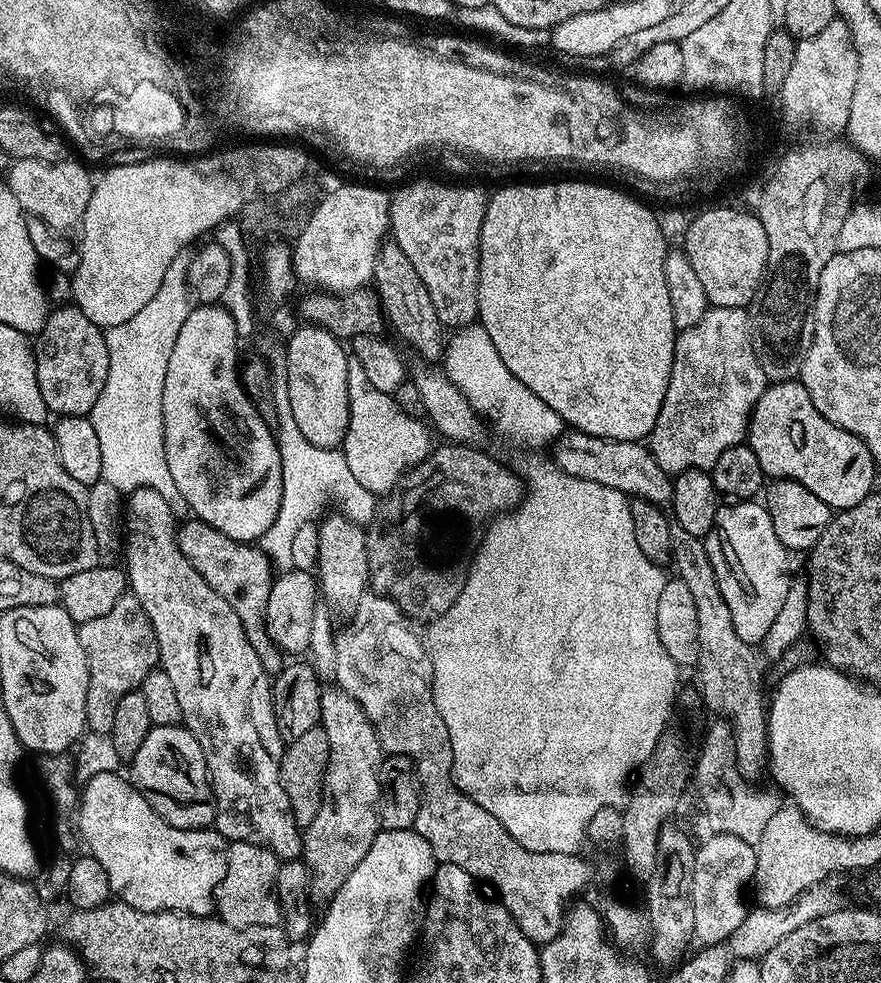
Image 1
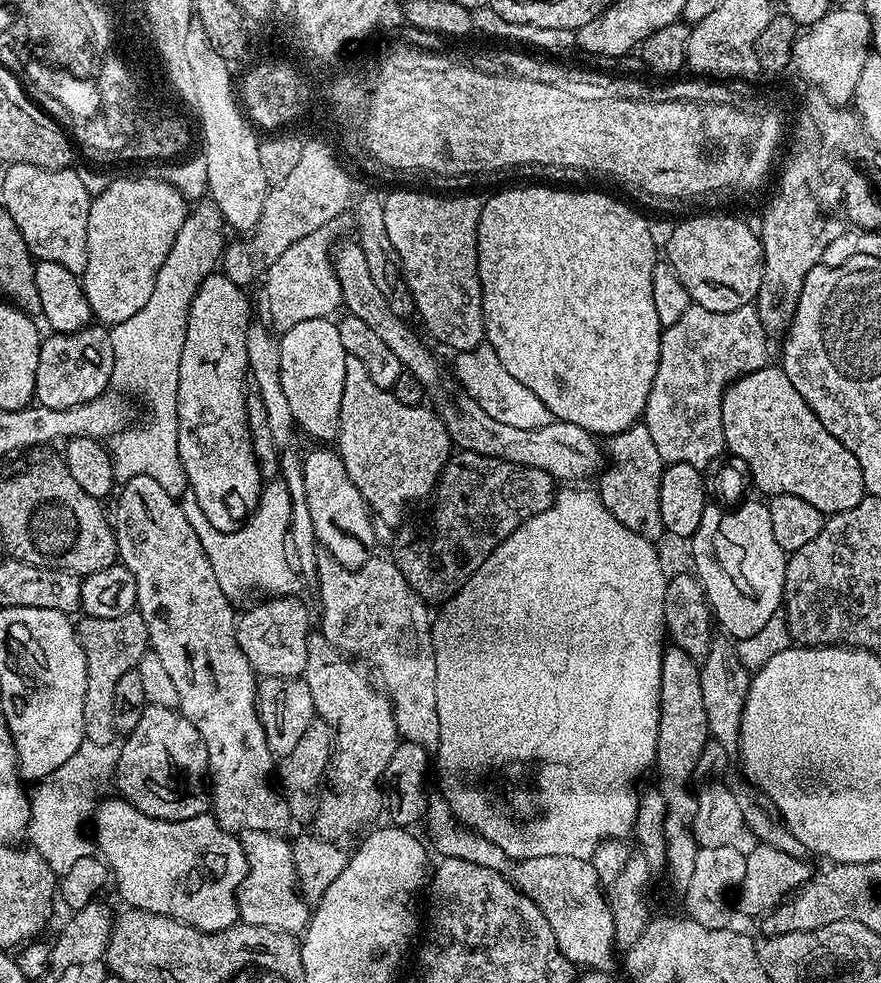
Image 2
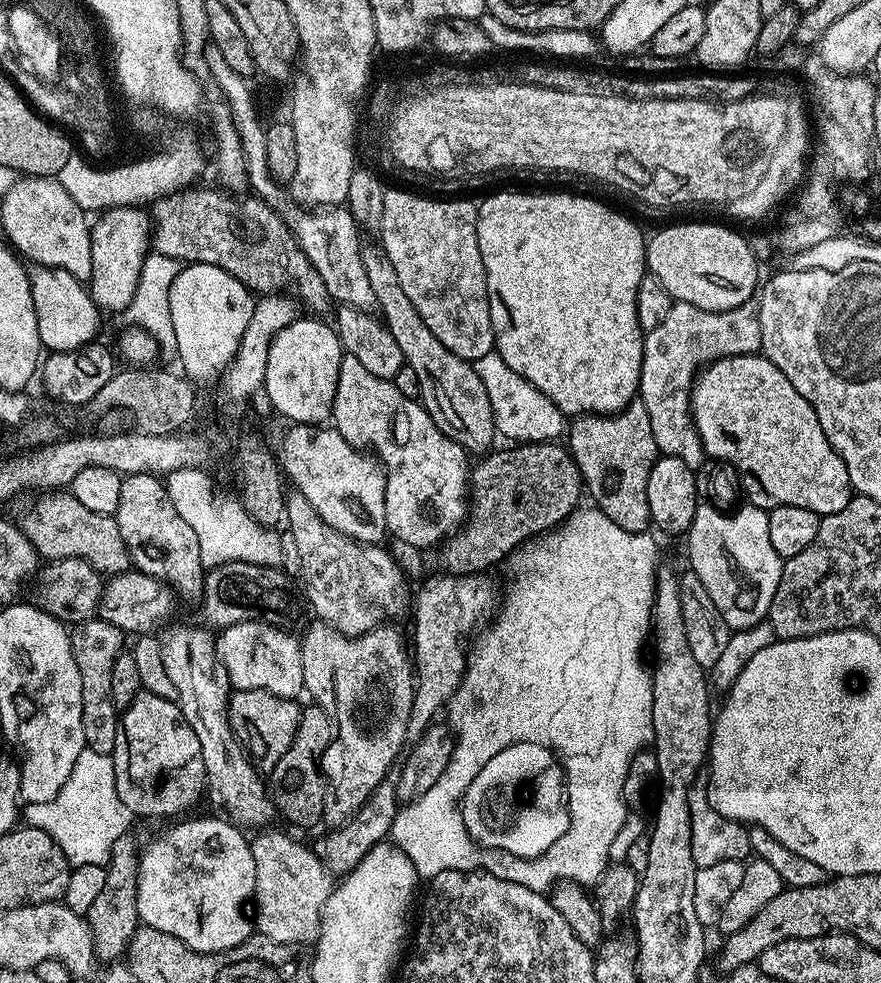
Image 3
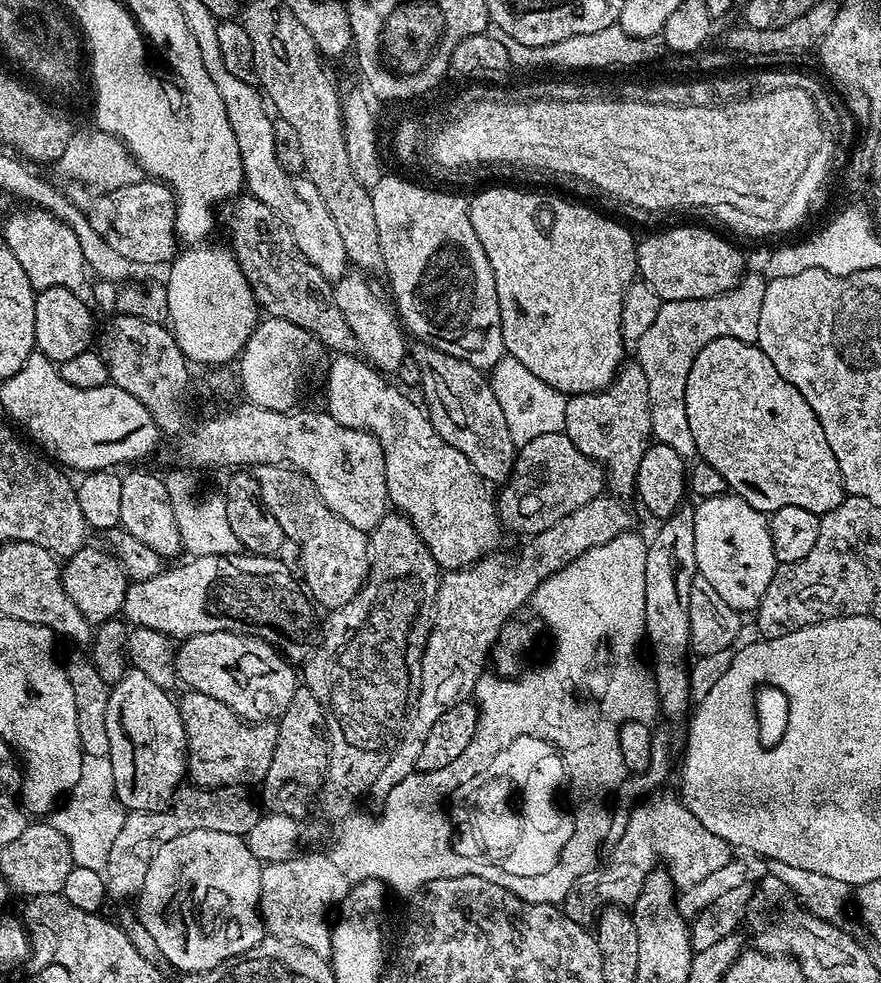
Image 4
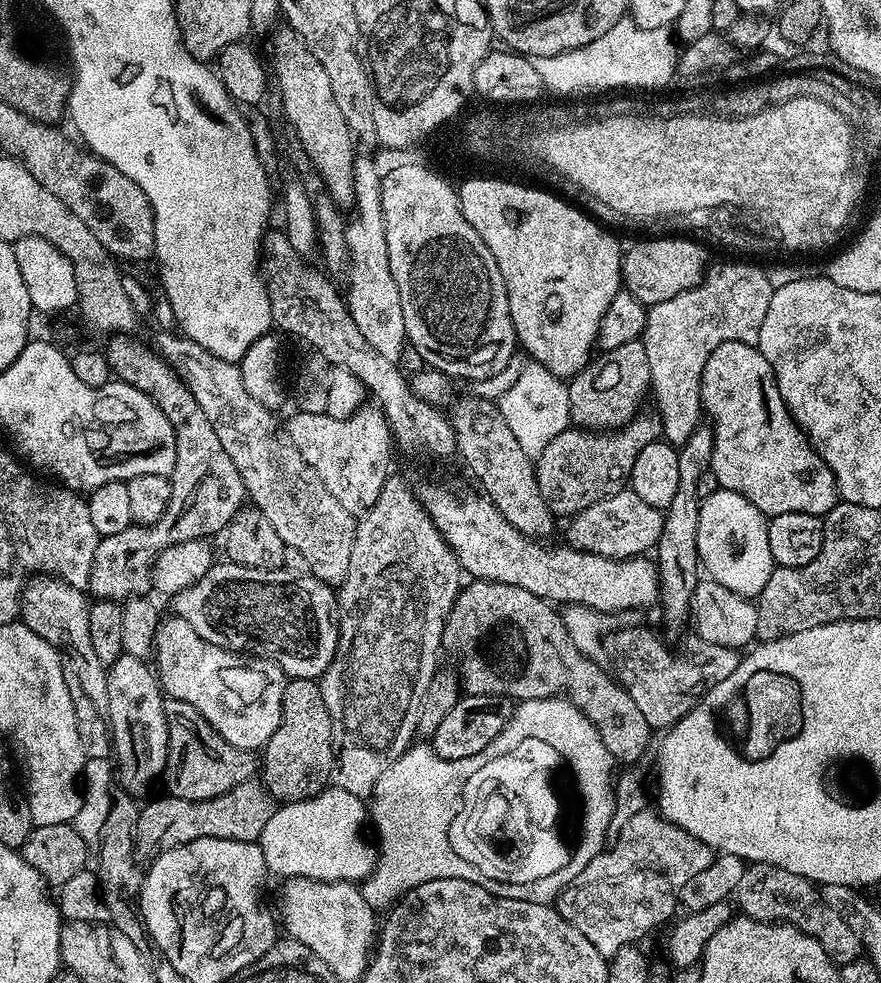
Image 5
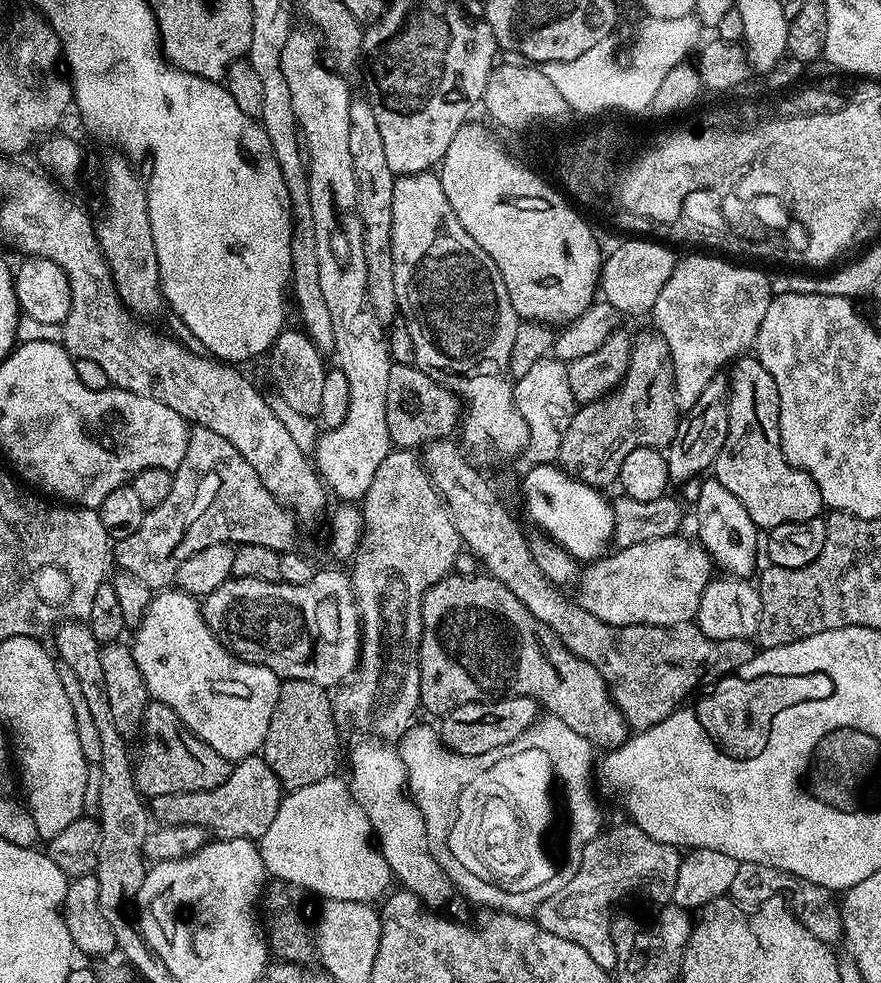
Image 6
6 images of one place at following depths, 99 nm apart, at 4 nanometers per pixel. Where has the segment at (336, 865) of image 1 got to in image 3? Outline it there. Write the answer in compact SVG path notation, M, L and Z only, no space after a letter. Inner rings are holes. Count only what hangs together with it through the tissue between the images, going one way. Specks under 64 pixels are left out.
M316 618L313 621L300 640L302 678L304 692L312 695L316 699L313 701L334 718L332 745L325 750L324 757L320 760L320 770L324 773L326 785L323 823L328 824L329 829L334 829L342 827L367 802L380 781L389 775L392 763L394 768L405 747L408 740L408 719L412 709L414 660L406 647L405 637L403 640L396 628L381 626L363 632L360 636L347 636L324 620Z

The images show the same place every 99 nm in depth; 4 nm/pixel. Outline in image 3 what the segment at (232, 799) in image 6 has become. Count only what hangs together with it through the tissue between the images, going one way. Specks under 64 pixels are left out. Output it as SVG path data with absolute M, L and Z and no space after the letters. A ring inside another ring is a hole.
M132 834L119 837L113 844L111 856L106 865L106 882L98 898L90 905L86 919L92 930L92 945L97 961L112 960L127 949L133 933L138 927L136 915L136 871L140 868L138 844Z

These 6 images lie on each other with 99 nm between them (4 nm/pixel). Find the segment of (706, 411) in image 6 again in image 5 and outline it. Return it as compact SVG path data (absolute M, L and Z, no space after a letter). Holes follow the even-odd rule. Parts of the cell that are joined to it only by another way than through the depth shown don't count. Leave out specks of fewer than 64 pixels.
M701 426L686 438L684 444L678 448L678 491L674 494L674 502L664 512L664 526L662 528L662 538L658 540L654 549L654 563L656 572L660 576L660 598L658 608L664 611L664 620L672 628L680 628L690 620L692 611L692 599L696 585L702 579L702 565L700 555L696 547L698 546L698 514L700 513L700 502L702 491L700 492L700 479L709 475L712 467L712 451L714 450L714 438L712 429L708 426Z

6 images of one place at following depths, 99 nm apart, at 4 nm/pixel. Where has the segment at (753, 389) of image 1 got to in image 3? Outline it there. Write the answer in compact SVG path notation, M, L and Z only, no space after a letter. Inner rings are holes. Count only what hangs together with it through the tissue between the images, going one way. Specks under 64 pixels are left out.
M749 302L725 312L698 310L698 306L673 303L666 318L646 333L641 354L638 398L646 406L646 414L650 414L650 430L654 434L657 453L682 458L686 466L699 469L706 457L696 425L692 423L690 397L700 369L724 356L747 356L760 351L760 314L755 303Z

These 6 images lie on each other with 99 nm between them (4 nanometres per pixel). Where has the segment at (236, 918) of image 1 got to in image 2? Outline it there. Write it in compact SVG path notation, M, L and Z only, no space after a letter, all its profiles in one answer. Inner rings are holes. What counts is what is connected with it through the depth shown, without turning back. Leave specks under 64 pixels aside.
M258 830L239 833L238 839L248 863L248 873L236 892L239 919L246 924L272 928L275 932L303 933L308 927L310 905L300 895L296 883L291 843L287 839L284 841L283 835Z

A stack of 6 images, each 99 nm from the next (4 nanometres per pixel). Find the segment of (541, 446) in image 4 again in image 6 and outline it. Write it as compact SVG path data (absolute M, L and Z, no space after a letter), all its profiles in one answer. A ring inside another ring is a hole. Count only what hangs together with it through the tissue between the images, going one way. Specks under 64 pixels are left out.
M655 330L635 333L624 381L607 398L581 404L570 418L558 457L559 467L592 488L608 490L620 478L626 454L639 448L667 449L682 419L676 400L670 350Z

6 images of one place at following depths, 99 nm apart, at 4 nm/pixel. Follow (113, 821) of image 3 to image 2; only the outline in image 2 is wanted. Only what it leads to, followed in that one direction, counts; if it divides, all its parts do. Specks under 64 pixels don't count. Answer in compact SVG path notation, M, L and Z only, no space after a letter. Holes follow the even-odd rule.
M84 740L58 770L45 777L35 787L38 789L31 791L26 838L58 878L64 876L79 858L93 853L93 841L89 835L87 838L82 834L82 828L96 808L98 795L94 786L115 775L118 756L119 747L115 743Z

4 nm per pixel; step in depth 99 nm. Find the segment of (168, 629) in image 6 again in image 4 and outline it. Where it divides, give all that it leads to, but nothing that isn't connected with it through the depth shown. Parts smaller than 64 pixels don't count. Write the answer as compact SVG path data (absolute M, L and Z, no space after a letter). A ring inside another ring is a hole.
M211 632L187 637L176 649L176 674L181 685L201 692L234 710L249 722L275 721L290 706L298 672L285 657L256 636Z

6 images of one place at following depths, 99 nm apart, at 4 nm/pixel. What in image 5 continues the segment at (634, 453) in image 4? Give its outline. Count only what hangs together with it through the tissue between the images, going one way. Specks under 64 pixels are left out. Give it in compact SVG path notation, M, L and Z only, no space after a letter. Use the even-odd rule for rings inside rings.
M643 339L631 340L618 350L600 352L588 365L567 381L570 398L570 421L585 430L615 430L628 424L641 411L644 395L652 387L650 358L646 358Z

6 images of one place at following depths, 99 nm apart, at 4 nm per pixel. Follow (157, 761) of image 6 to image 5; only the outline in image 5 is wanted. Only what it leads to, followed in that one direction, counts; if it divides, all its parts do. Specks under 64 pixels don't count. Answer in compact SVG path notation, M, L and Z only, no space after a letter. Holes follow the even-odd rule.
M173 696L164 702L164 725L168 731L168 751L164 758L164 775L167 795L187 800L209 800L218 798L234 786L253 779L258 772L258 756L255 751L230 746L202 718L190 702L182 702Z

